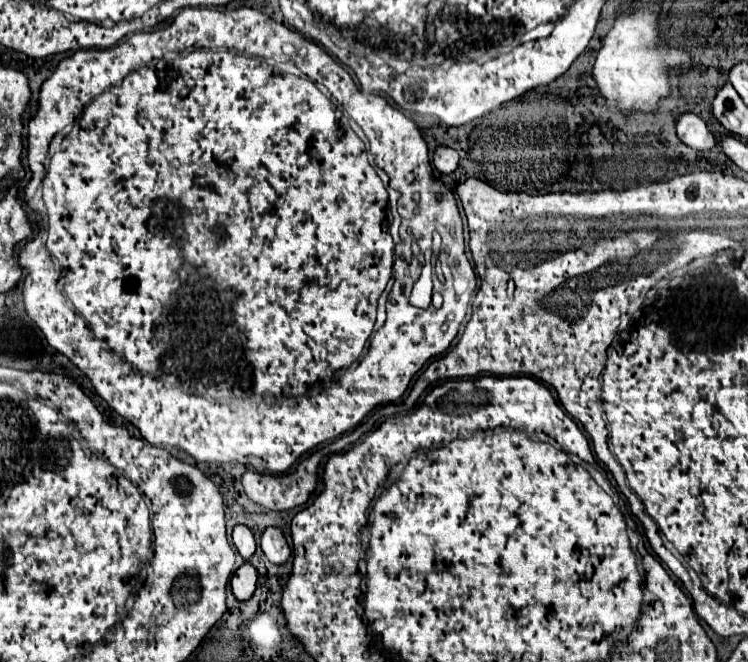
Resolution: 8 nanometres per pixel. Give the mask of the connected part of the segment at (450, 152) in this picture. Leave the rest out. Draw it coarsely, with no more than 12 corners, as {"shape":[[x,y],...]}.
{"shape":[[439,146],[433,164],[441,174],[459,168],[459,154],[453,148]]}

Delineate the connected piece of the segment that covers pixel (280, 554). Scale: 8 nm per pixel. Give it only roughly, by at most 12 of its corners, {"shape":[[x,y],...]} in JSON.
{"shape":[[267,528],[261,548],[269,562],[285,564],[289,544],[279,528]]}

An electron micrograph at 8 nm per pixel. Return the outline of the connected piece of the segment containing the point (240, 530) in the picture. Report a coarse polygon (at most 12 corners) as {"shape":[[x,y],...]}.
{"shape":[[235,526],[233,542],[245,562],[257,548],[247,526]]}

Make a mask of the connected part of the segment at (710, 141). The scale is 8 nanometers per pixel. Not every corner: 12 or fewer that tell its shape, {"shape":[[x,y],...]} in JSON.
{"shape":[[695,114],[677,118],[683,144],[703,152],[717,146],[707,124]]}

